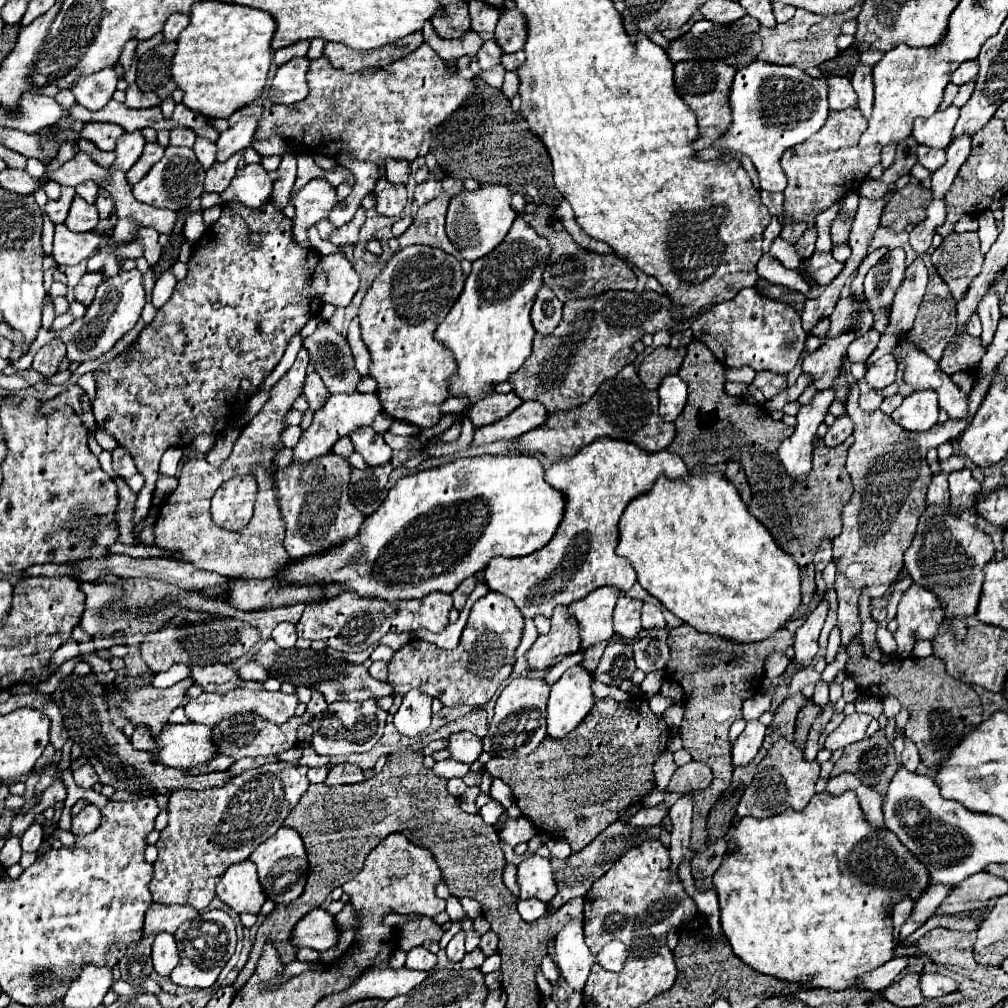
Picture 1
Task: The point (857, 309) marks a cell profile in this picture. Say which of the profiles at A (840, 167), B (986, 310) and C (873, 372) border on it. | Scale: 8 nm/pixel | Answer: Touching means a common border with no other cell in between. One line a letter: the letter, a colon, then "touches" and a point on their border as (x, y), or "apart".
A: apart
B: apart
C: apart

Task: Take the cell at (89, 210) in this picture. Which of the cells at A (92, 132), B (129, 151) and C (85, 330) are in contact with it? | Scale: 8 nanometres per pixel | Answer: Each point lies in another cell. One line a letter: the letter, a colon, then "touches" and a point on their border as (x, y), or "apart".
A: apart
B: apart
C: apart

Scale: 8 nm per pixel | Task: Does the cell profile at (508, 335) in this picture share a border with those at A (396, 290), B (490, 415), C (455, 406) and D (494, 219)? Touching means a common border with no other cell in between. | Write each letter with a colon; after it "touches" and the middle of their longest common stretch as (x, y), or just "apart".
A: touches (441, 342)
B: touches (482, 399)
C: touches (461, 397)
D: touches (498, 244)

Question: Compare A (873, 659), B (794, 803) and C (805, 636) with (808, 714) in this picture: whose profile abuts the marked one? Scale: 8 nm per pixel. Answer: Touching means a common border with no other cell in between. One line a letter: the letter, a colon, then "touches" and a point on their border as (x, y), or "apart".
A: apart
B: touches (797, 746)
C: apart

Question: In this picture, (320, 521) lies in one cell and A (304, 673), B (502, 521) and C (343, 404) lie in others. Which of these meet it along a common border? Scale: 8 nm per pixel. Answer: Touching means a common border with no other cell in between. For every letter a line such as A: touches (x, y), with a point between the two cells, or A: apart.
A: apart
B: touches (333, 547)
C: touches (311, 460)

